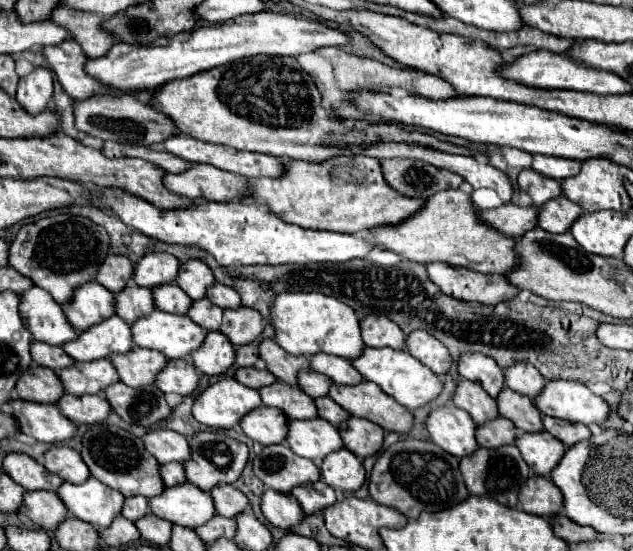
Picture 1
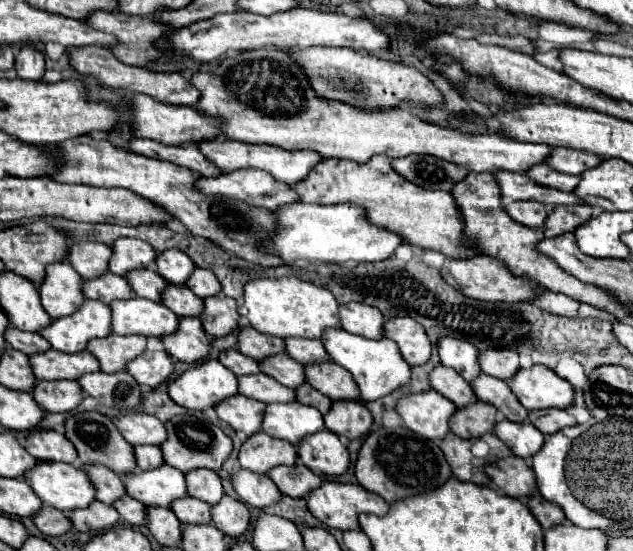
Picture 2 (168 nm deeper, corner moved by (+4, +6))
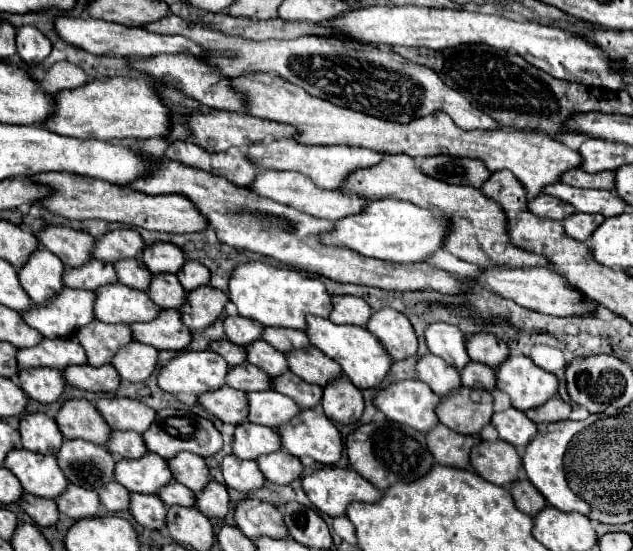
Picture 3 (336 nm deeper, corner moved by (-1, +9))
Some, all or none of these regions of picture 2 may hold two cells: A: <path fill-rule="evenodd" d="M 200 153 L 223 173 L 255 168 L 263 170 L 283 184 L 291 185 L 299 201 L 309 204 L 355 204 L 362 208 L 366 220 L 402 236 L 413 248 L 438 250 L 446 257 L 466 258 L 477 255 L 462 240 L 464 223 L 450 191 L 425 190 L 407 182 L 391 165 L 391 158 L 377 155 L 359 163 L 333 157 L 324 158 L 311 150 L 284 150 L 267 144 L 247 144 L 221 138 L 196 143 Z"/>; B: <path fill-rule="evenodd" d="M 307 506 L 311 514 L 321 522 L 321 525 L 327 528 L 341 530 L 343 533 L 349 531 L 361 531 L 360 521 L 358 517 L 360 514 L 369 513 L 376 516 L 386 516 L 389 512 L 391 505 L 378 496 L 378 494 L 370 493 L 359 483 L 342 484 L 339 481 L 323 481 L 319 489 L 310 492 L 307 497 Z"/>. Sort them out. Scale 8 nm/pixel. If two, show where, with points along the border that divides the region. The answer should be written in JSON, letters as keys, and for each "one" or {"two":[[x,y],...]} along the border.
{"A":{"two":[[322,159],[309,170],[305,177],[290,184]]},"B":"one"}

